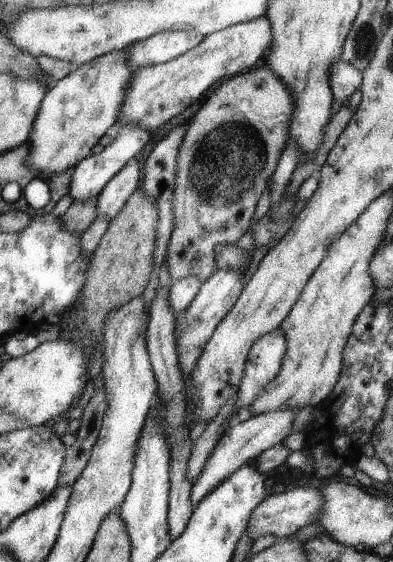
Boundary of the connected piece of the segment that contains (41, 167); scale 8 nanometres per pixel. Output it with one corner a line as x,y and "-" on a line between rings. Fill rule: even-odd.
124,50
75,66
71,73
57,81
44,96
32,128
28,141
28,168
36,168
41,177
45,174
59,175
95,153
100,138
119,120
133,72

